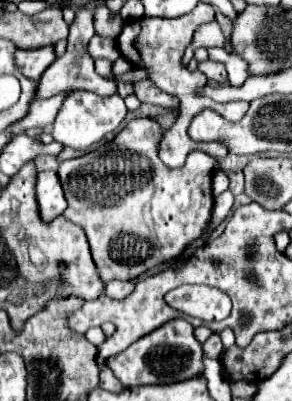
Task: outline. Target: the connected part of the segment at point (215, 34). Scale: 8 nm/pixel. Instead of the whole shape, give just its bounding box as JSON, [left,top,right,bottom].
[182,20,227,64]

